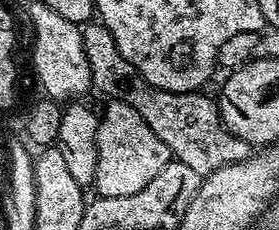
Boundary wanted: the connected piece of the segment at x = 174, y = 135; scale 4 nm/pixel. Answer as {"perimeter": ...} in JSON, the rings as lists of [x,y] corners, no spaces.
{"perimeter":[[[87,23],[82,26],[82,31],[85,59],[89,59],[92,86],[96,90],[99,88],[104,93],[104,98],[120,101],[133,107],[133,111],[137,111],[137,115],[141,115],[141,119],[145,119],[145,123],[149,123],[153,135],[157,135],[157,139],[161,139],[161,143],[165,143],[165,147],[169,147],[174,160],[185,163],[185,167],[193,167],[193,171],[197,171],[201,175],[206,175],[252,156],[253,146],[245,139],[234,137],[224,127],[223,118],[219,116],[218,104],[214,100],[210,101],[205,95],[206,92],[174,93],[153,87],[131,66],[129,59],[125,59],[125,55],[121,55],[121,51],[117,51],[117,43],[113,43],[113,35],[109,35],[109,31],[103,24]]]}

